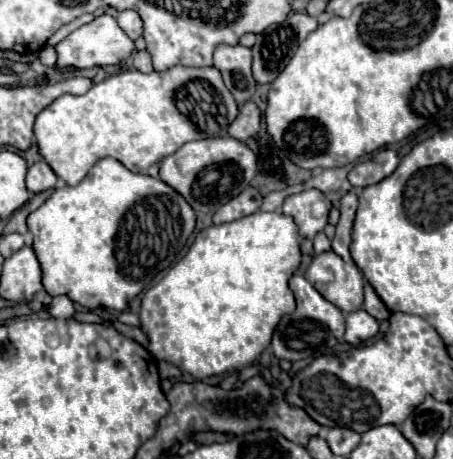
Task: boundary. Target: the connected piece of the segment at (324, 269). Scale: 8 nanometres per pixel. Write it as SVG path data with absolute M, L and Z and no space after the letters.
M332 249L314 257L306 277L342 313L352 313L364 305L362 273L354 263L344 263Z

